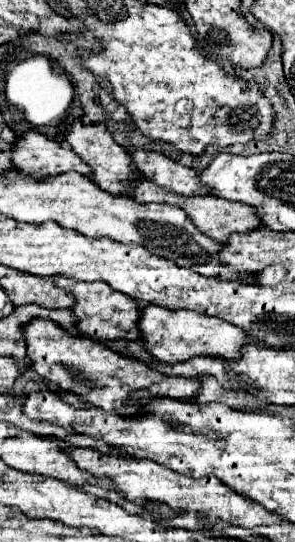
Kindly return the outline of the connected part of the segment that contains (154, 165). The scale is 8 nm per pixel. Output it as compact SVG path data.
M133 150L131 160L137 166L139 174L143 174L147 180L159 184L161 188L167 188L169 192L181 194L181 196L195 196L195 194L207 194L203 184L199 182L199 176L193 168L181 166L159 152L147 152L147 150Z

